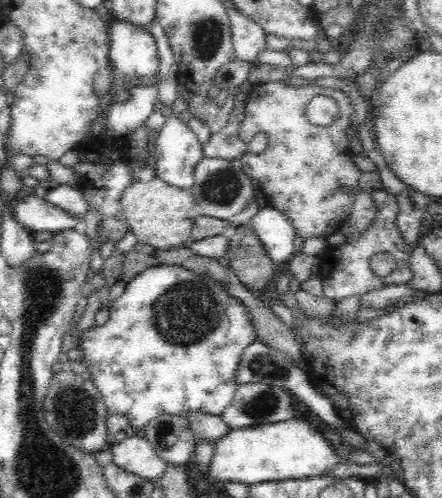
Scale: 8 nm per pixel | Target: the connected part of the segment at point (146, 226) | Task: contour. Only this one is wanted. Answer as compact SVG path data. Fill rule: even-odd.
M158 177L148 182L135 181L122 193L121 215L137 242L145 242L162 250L188 245L194 220L200 216L189 189L176 188Z

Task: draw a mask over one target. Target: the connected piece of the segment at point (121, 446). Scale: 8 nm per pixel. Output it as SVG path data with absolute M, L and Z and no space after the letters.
M135 434L121 442L112 442L109 446L114 465L144 480L155 482L170 466L156 454L146 437Z

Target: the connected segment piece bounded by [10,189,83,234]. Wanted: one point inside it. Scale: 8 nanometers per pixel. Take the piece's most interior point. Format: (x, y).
(36, 215)

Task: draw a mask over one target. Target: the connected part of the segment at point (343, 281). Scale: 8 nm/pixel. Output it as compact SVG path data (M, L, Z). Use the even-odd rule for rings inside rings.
M376 189L371 192L372 199L378 207L378 213L373 223L363 233L354 236L355 232L346 231L347 237L344 245L334 245L334 250L328 255L326 262L320 264L320 275L323 288L323 296L330 298L338 303L342 298L354 296L354 294L366 294L371 290L376 290L391 284L406 284L412 280L412 269L410 269L410 254L406 250L407 243L404 237L400 235L400 229L396 225L396 216L399 214L399 207L395 196L382 189ZM384 252L392 254L396 260L396 267L385 277L378 277L370 269L370 258L373 254Z

